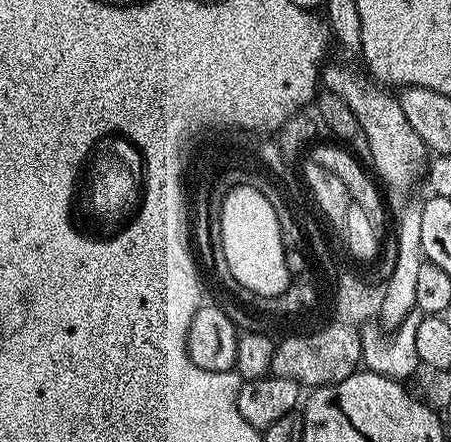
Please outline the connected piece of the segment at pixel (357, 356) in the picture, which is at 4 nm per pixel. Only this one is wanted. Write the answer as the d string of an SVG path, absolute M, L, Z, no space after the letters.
M338 321L310 335L293 335L273 349L273 375L294 379L302 388L316 389L351 377L362 366L361 333L356 326Z

